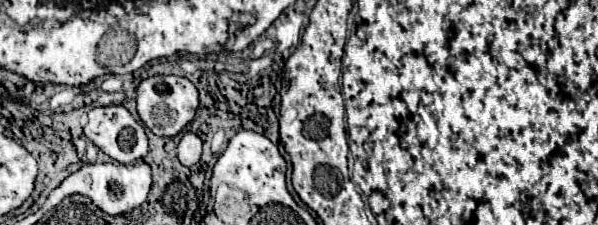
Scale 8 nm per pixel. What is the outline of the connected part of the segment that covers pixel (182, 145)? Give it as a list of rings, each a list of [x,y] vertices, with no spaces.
[[[187,132],[183,138],[181,138],[181,142],[179,142],[179,146],[177,146],[177,158],[179,158],[179,162],[183,164],[183,166],[193,166],[193,164],[197,164],[199,162],[199,158],[201,158],[201,138],[197,136],[197,134],[191,134],[191,132]]]

